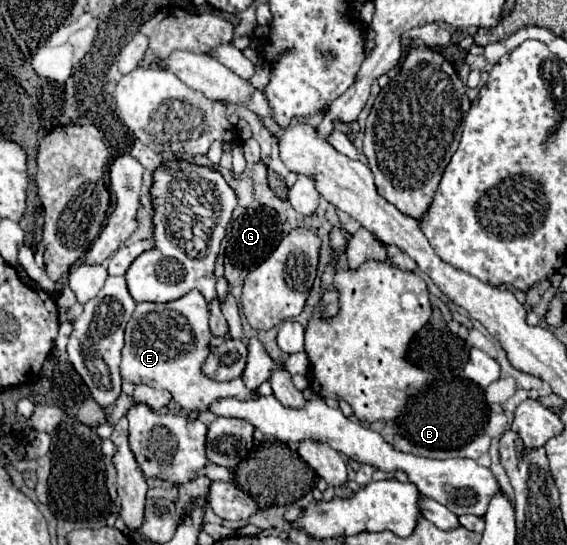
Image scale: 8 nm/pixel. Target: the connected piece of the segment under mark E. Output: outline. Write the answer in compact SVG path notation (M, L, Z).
M198 290L188 292L186 296L166 302L140 302L126 326L126 346L122 350L120 372L122 378L130 384L148 384L152 388L164 388L172 394L184 410L208 412L212 402L236 396L238 400L252 400L258 396L256 390L248 390L242 378L232 382L214 382L204 376L202 366L210 354L210 328L208 328L208 308L206 300Z

